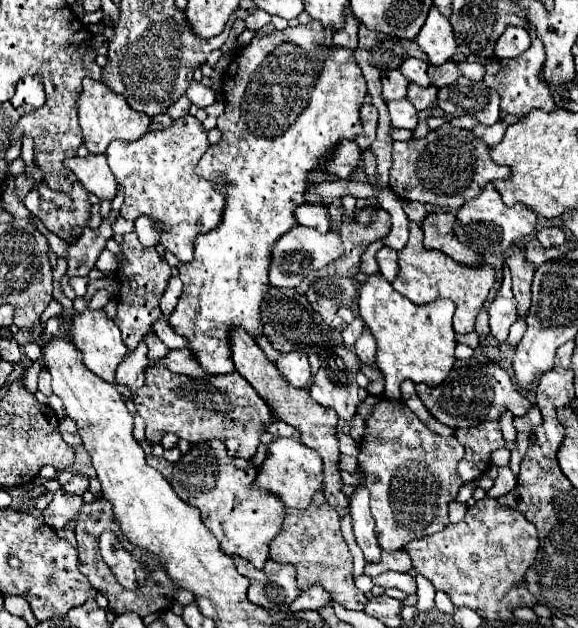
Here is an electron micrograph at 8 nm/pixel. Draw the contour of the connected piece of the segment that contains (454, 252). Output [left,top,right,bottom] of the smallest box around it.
[421,211,485,267]

